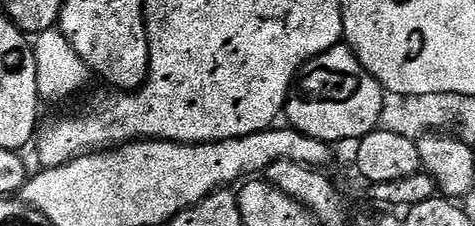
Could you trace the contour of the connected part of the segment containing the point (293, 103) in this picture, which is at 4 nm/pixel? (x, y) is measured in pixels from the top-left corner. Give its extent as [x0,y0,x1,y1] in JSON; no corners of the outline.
[285,43,384,143]

